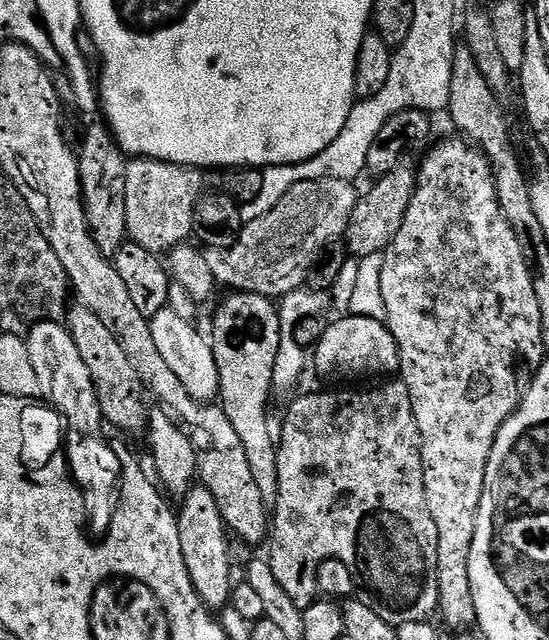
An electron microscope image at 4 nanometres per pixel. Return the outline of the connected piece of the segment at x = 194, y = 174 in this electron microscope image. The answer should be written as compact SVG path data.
M137 156L131 157L126 167L128 181L124 204L128 215L126 234L129 241L159 256L183 245L194 233L196 204L204 193L203 171L197 166L181 166L162 162L159 158Z

